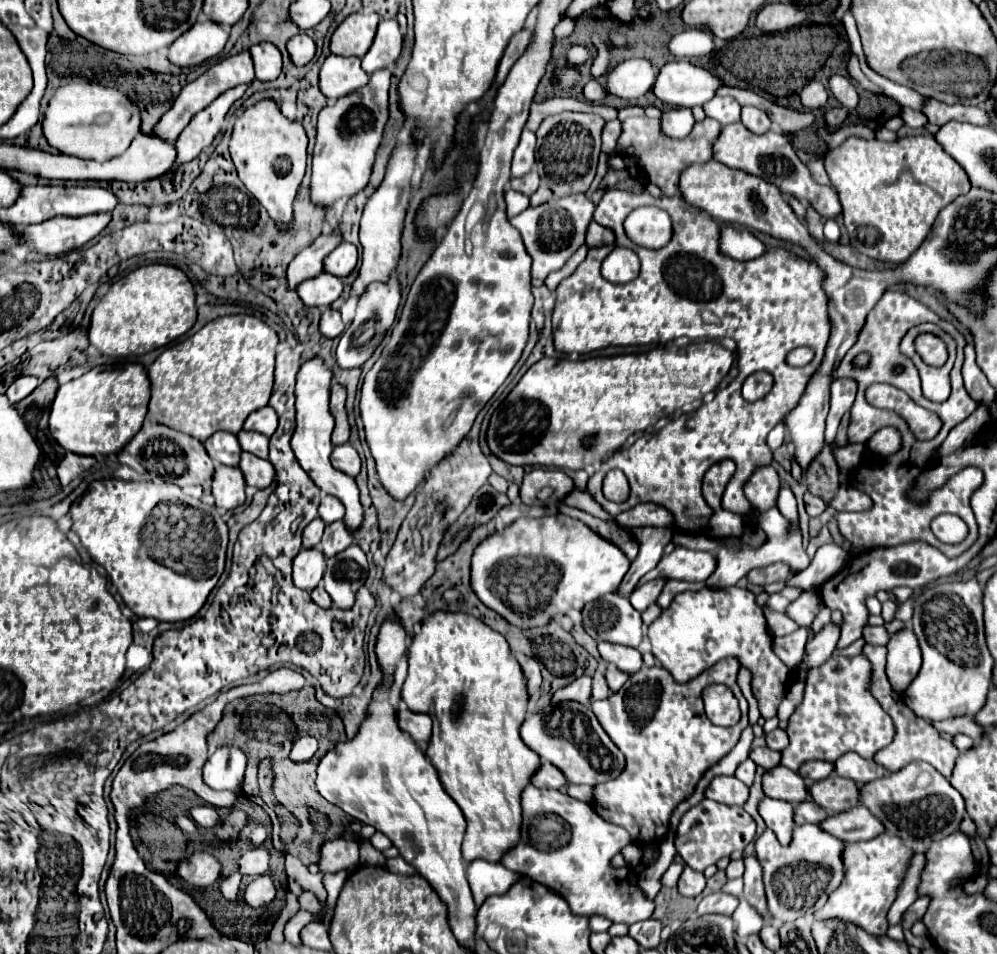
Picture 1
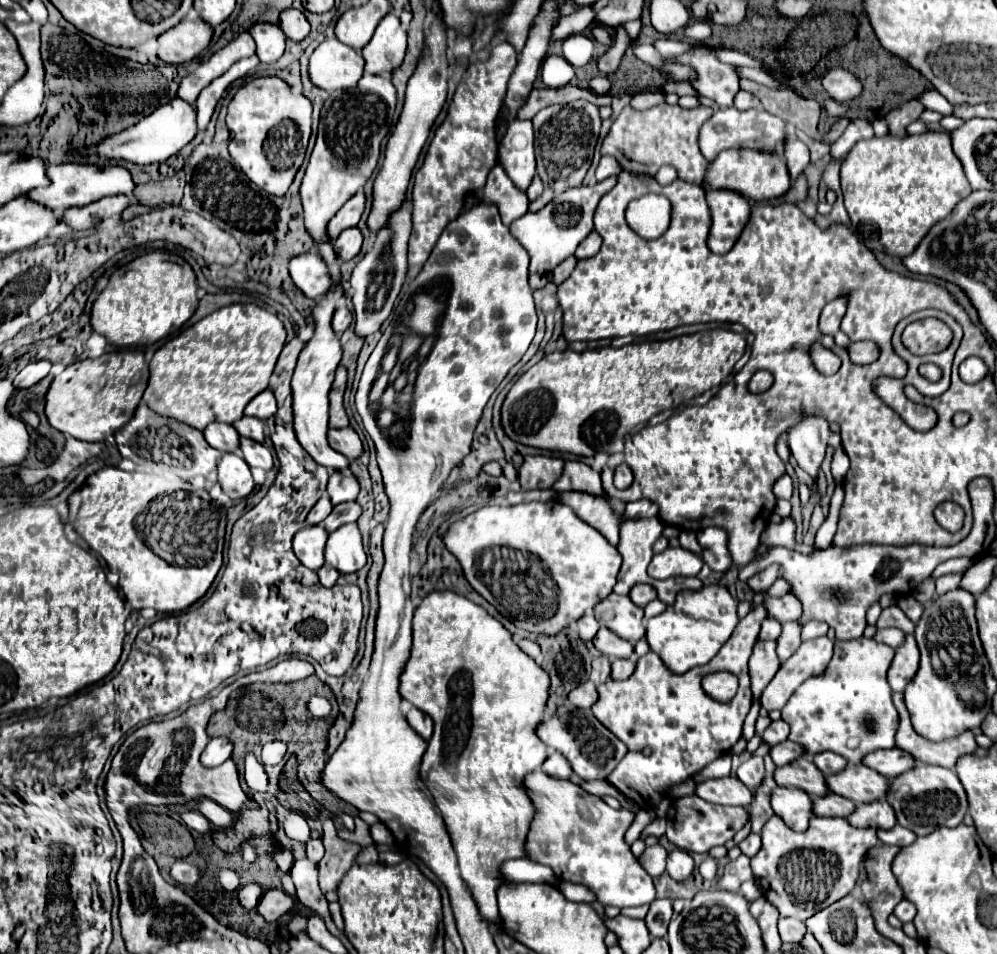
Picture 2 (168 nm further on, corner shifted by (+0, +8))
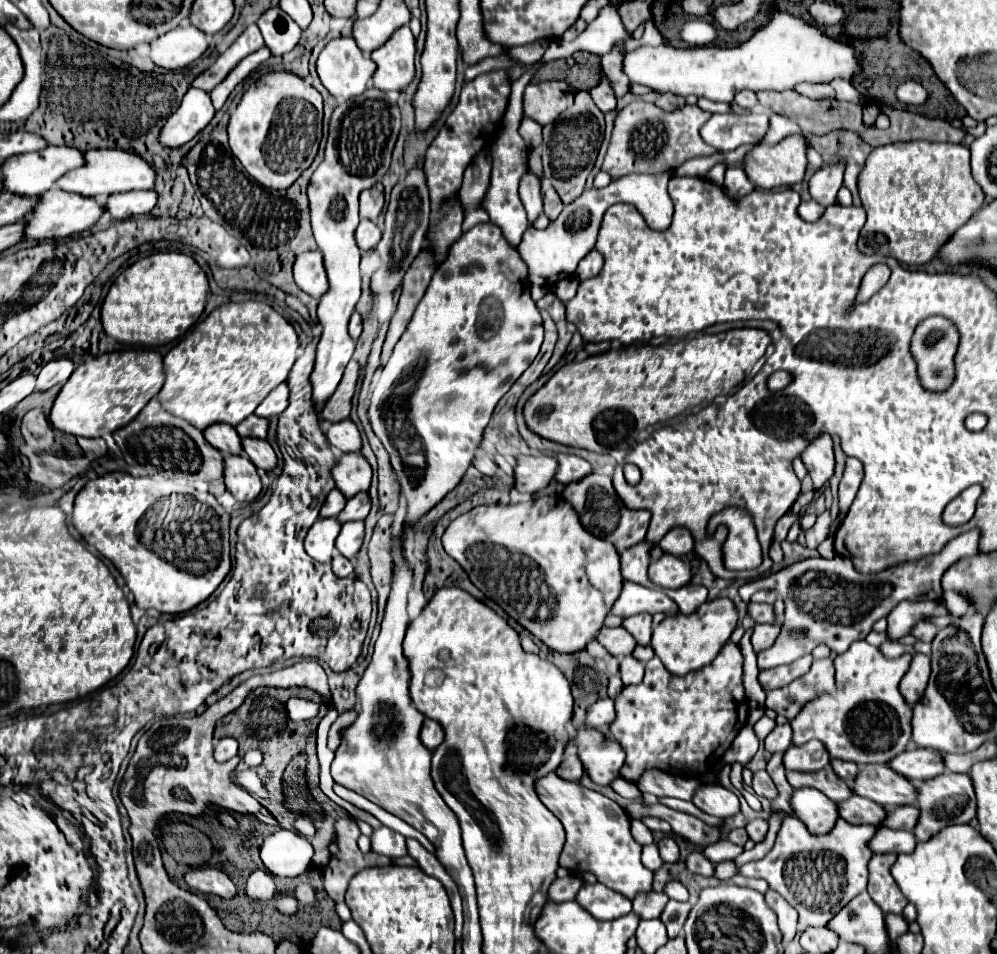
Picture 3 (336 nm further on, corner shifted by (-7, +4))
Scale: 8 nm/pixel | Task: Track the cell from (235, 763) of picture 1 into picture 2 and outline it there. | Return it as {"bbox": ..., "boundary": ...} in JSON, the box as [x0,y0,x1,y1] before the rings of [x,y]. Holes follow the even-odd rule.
{"bbox":[200,738,232,768],"boundary":[[[212,738],[206,746],[206,750],[202,752],[200,760],[206,768],[216,768],[220,764],[224,764],[230,756],[232,756],[232,742],[228,738]]]}

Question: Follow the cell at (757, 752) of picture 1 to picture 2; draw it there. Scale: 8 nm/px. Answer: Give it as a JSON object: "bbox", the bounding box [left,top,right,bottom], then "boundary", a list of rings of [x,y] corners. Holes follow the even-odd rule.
{"bbox":[770,740,804,766],"boundary":[[[790,740],[780,742],[780,744],[776,744],[776,746],[770,748],[770,756],[772,756],[772,760],[774,760],[776,766],[788,764],[790,760],[802,756],[802,752],[804,752],[802,746],[800,746],[800,744],[794,744],[794,742],[790,742]]]}

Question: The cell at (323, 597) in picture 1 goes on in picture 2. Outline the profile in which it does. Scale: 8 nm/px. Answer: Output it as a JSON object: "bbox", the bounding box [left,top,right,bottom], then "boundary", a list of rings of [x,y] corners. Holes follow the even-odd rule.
{"bbox":[318,566,340,588],"boundary":[[[322,566],[318,570],[318,578],[320,578],[320,584],[324,584],[324,588],[332,588],[336,584],[336,578],[338,576],[340,574],[334,568],[330,568],[330,566]]]}

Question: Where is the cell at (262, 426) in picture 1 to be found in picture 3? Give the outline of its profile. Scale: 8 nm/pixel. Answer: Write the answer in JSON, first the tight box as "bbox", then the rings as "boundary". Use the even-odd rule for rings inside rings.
{"bbox":[255,382,289,418],"boundary":[[[281,382],[273,392],[269,392],[269,396],[257,406],[255,414],[261,418],[271,418],[281,414],[289,404],[289,386],[287,382]]]}

